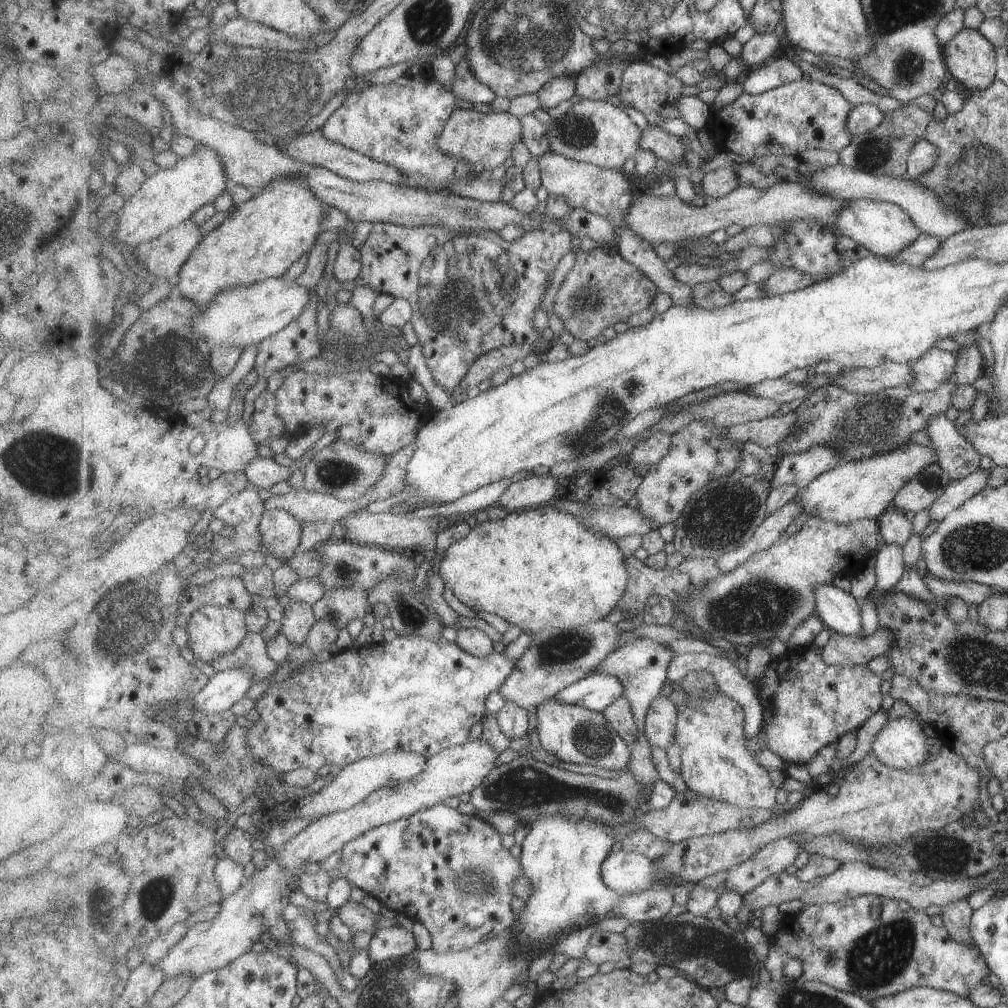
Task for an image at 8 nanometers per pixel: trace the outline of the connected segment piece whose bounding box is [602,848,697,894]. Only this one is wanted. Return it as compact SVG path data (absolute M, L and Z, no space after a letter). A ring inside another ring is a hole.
M625 848L606 858L602 864L602 879L609 888L623 893L637 893L657 886L672 890L681 885L690 894L697 885L685 883L678 876L671 875L645 853L628 851Z

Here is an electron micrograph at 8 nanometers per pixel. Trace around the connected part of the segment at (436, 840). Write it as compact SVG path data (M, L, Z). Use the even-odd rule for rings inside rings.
M435 805L419 810L418 813L412 814L410 817L403 817L392 823L385 823L381 826L372 828L369 832L358 836L351 842L348 842L341 850L341 862L339 870L343 877L347 878L357 887L365 890L369 895L373 895L376 899L383 901L383 906L391 909L395 913L403 913L405 916L414 921L422 922L432 936L432 948L438 953L448 953L449 951L462 951L473 948L473 946L498 937L507 929L513 928L518 916L515 914L512 900L517 899L514 894L511 894L511 888L514 880L524 875L522 862L517 860L509 849L503 848L501 842L502 834L488 821L482 820L479 816L465 815L458 812L457 809L450 808L445 805Z

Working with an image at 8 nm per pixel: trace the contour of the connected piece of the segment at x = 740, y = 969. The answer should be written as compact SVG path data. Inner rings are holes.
M687 910L676 917L669 914L659 920L632 923L624 930L623 934L628 940L631 961L645 961L657 967L671 965L677 967L681 972L685 970L692 980L704 989L721 988L721 986L732 983L735 979L755 976L755 973L759 972L759 968L761 968L760 958L756 950L749 946L744 930L736 931L731 929L719 917L708 919Z

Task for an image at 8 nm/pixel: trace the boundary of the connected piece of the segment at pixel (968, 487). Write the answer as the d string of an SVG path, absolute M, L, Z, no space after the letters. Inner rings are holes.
M978 468L975 472L960 479L953 479L941 496L938 496L927 508L930 522L940 521L948 512L963 504L981 489L985 488L991 469Z

